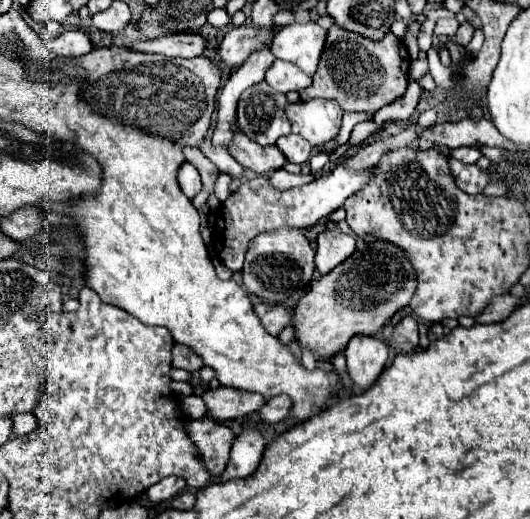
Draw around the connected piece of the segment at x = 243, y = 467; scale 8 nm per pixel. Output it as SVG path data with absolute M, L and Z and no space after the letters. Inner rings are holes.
M244 430L242 434L238 434L232 444L230 462L222 478L230 480L230 478L252 476L258 470L258 464L262 462L264 448L266 448L266 442L258 430Z

